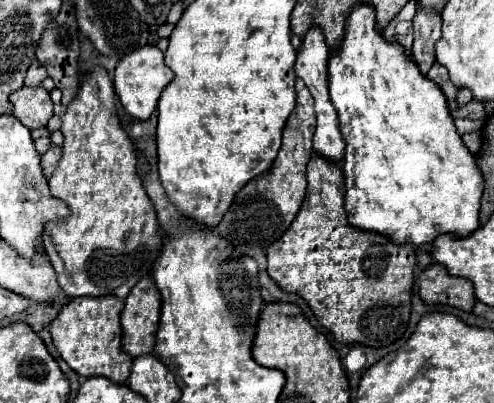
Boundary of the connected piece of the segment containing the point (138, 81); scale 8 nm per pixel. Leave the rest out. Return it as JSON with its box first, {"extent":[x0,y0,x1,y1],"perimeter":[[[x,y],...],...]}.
{"extent":[113,46,173,120],"perimeter":[[[143,46],[121,58],[121,62],[115,68],[113,86],[115,86],[115,92],[117,92],[125,112],[137,120],[147,120],[151,116],[151,112],[155,110],[165,84],[169,84],[171,78],[173,78],[173,72],[165,66],[163,52],[157,46]]]}

